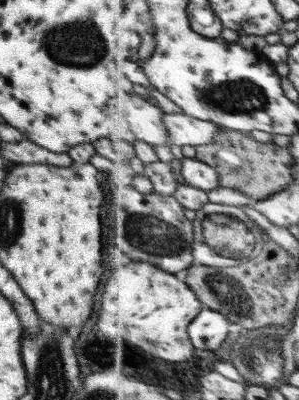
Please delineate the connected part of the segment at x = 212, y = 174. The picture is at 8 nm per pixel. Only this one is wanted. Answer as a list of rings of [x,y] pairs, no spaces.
[[[199,156],[194,158],[183,158],[181,174],[185,182],[190,186],[207,192],[216,190],[222,186],[221,175],[217,167],[202,161]]]

